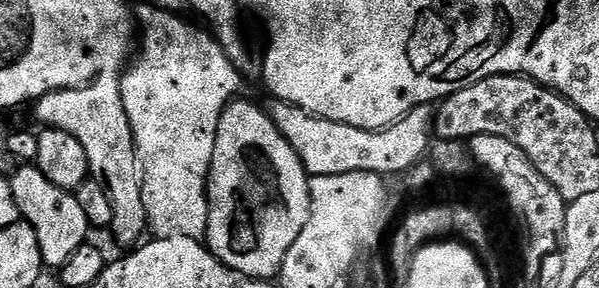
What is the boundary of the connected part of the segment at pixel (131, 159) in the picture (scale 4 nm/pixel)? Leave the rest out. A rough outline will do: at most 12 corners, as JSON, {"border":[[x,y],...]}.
{"border":[[119,73],[55,90],[36,118],[86,148],[106,188],[110,233],[132,248],[149,229]]}

